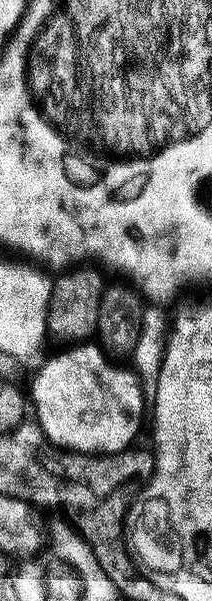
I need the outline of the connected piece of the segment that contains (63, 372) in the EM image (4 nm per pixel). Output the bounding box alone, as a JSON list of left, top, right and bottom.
[31,342,147,456]

